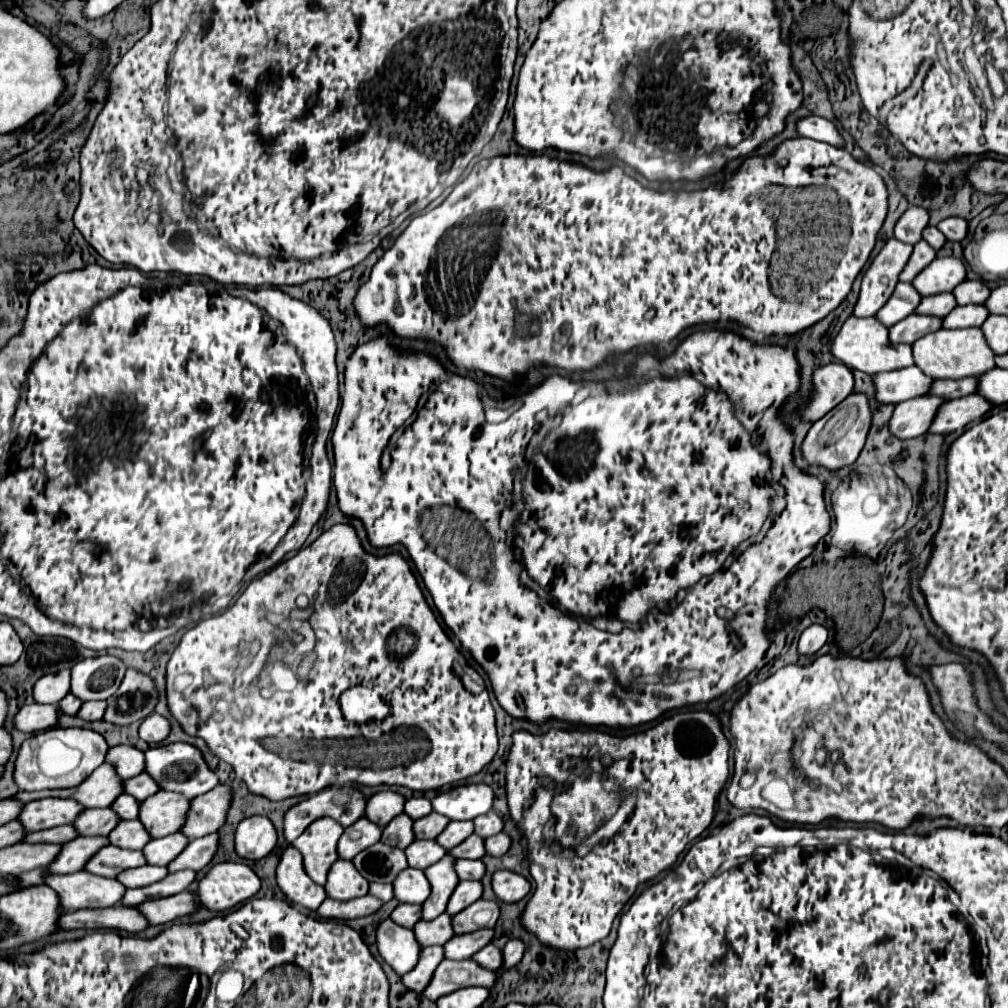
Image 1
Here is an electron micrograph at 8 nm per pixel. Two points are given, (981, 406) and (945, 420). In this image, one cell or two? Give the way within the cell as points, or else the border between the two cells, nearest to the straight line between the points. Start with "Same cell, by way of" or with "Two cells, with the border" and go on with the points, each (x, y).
Same cell, by way of (944, 419)

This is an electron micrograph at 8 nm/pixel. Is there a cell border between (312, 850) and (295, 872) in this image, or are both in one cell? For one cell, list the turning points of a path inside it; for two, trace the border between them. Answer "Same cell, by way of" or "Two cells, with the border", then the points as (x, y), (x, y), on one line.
Two cells, with the border (292, 844), (302, 854), (302, 861), (304, 862), (305, 872), (315, 882), (317, 882), (317, 884), (324, 885)

